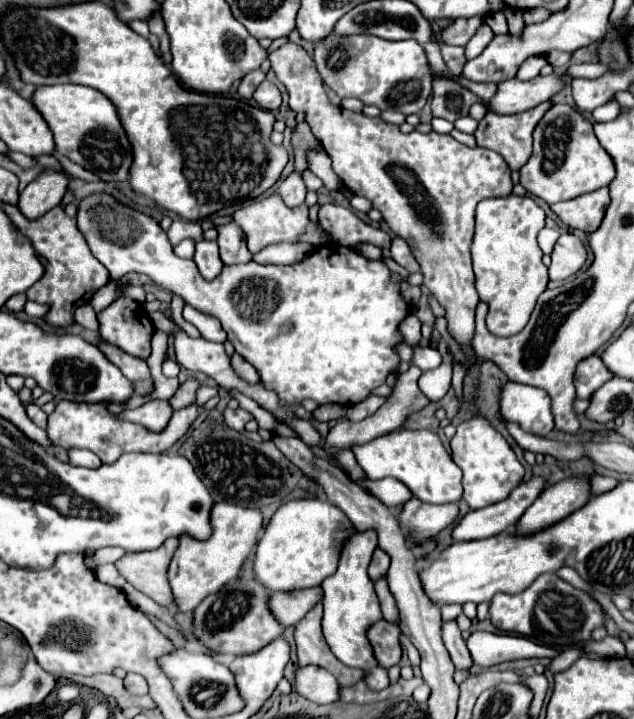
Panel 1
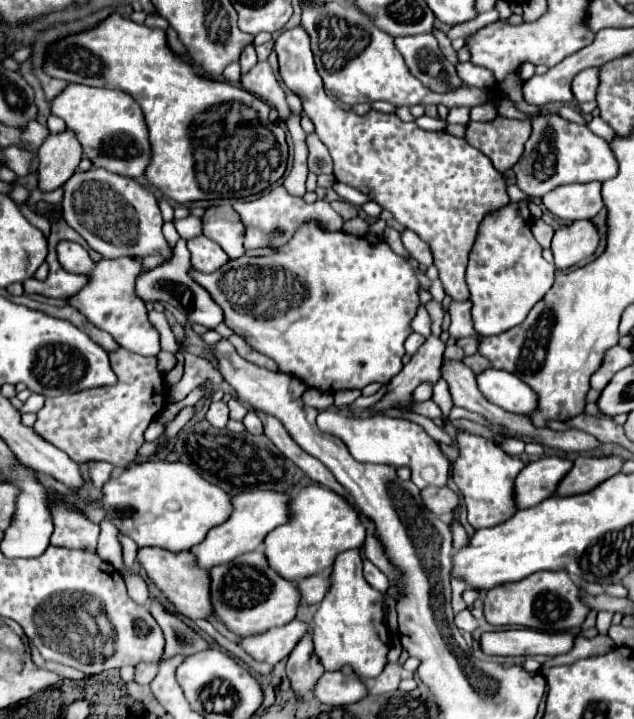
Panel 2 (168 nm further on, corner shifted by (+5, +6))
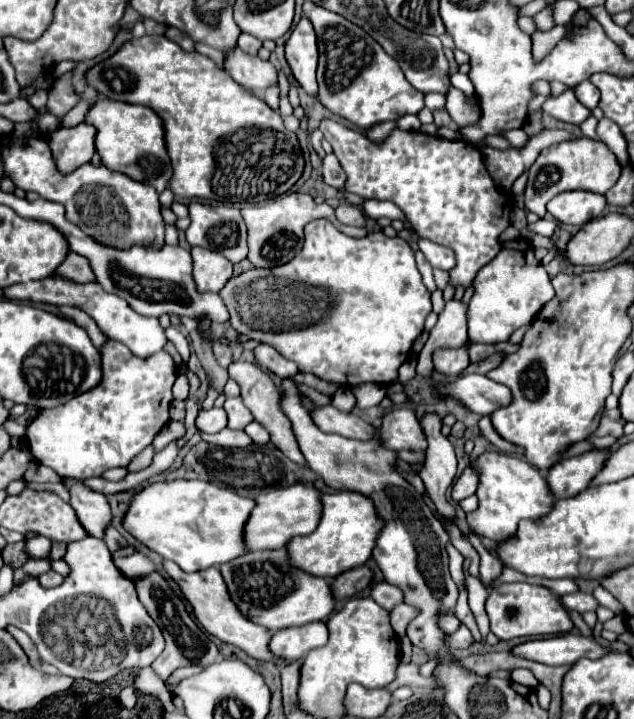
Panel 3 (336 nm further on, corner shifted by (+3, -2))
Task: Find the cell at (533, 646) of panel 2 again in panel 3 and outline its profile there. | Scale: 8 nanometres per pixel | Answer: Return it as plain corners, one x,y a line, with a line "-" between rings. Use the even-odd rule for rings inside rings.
566,633
548,639
534,639
520,643
512,649
512,655
530,659
544,665
574,665
578,659
600,659
608,649
600,647
592,637
582,637
578,633

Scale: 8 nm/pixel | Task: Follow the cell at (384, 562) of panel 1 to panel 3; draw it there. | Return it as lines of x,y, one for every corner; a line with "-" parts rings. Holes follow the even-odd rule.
386,581
374,583
370,595
372,595
372,599
374,599
376,603
380,603
380,605
382,605
384,609
388,609
388,611
390,611
394,605
402,603
402,591
400,591
398,587
386,583

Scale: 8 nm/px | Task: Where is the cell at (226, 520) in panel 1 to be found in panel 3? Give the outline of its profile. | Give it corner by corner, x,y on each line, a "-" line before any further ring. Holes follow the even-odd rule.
304,483
264,491
254,497
254,501
256,507
244,525
244,547
248,547
248,551
280,549
296,535
310,535
320,521
320,491

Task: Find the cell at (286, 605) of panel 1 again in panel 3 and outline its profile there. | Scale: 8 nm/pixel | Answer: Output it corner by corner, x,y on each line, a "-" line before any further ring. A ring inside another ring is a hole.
356,567
332,579
332,593
336,595
336,599
348,599
366,589
370,581
372,581
372,571
368,567

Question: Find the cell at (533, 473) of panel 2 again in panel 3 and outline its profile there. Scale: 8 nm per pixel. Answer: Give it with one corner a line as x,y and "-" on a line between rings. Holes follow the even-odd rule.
592,449
584,455
558,461
546,475
546,483
554,499
574,497
576,493
584,491
604,465
606,455
608,453
604,449

